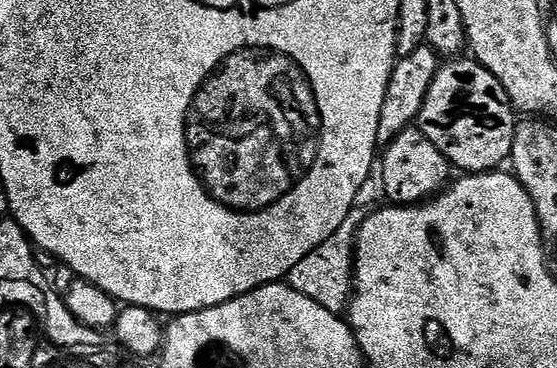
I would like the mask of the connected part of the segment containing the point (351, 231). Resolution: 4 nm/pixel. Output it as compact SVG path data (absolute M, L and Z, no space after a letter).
M363 205L353 207L346 221L342 221L342 225L338 225L338 229L334 229L334 233L330 233L330 237L326 237L326 241L322 241L322 245L314 249L314 253L302 257L302 261L294 265L294 269L286 277L288 286L310 297L310 301L318 301L322 309L330 309L330 313L343 316L350 306L350 296L354 291L355 238L368 214L369 208L364 208Z

